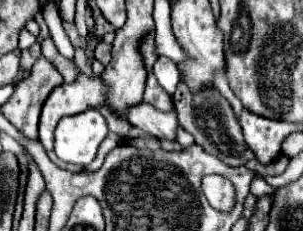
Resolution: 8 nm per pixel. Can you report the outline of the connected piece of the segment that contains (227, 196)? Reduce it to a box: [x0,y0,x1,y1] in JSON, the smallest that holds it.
[202,174,234,212]

